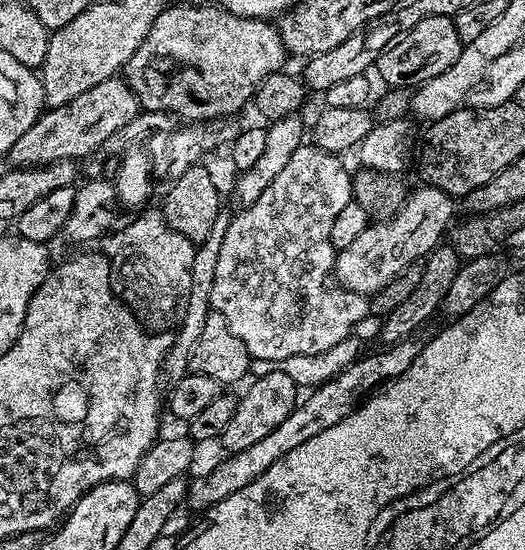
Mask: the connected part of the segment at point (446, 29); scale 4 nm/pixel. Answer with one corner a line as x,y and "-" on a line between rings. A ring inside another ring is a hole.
426,16
426,20
418,20
414,28
405,34
399,34
380,54
376,62
375,73
380,73
380,78
385,87
402,86
415,88
420,83
446,72
454,60
458,60
462,43
458,36
458,28
454,28
451,18
446,16

